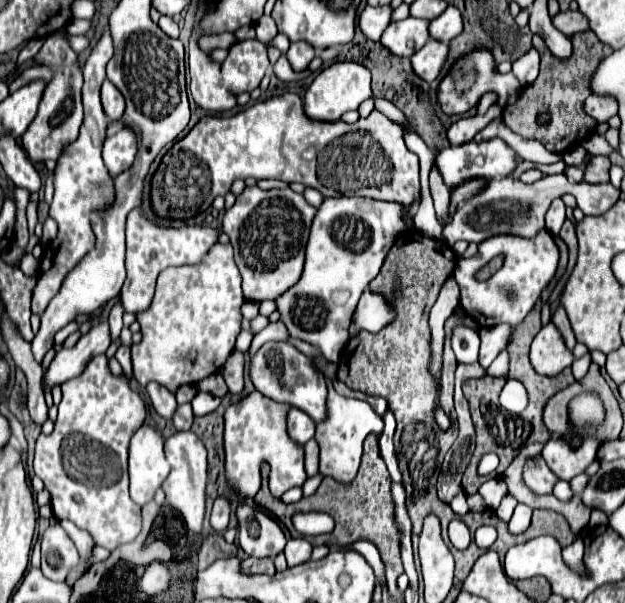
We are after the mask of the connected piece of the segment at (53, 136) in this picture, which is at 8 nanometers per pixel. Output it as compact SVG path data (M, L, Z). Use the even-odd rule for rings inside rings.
M51 34L45 38L41 50L35 56L37 62L45 66L53 66L55 76L47 84L47 90L43 92L39 112L27 132L21 138L21 144L27 152L27 156L33 162L45 162L49 158L59 160L63 150L77 140L79 128L83 122L83 106L81 106L81 86L83 86L83 72L77 64L77 54L71 50L71 46L65 40L65 34Z

